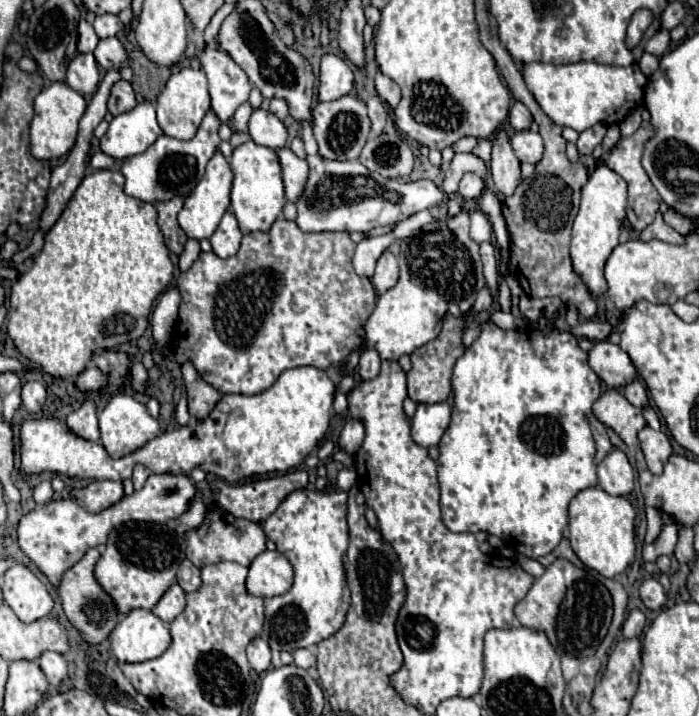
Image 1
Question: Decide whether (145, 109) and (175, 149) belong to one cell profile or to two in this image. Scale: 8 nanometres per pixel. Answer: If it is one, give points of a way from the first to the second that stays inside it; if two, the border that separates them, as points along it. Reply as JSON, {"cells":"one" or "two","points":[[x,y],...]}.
{"cells":"two","points":[[118,164],[121,164],[128,158],[133,158],[138,154],[142,154],[142,152],[145,152],[159,137],[162,137],[163,135]]}

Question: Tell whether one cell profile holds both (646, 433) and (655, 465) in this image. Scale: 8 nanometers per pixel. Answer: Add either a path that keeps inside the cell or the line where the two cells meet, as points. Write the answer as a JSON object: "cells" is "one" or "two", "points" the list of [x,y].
{"cells":"one","points":[[652,441]]}

